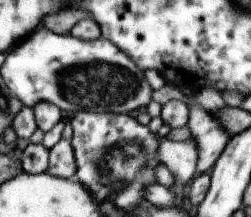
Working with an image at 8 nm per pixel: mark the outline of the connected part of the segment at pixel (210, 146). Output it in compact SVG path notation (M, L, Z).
M196 104L187 107L189 113L185 125L189 128L191 138L197 146L195 175L208 173L230 137L225 134L220 123L211 113Z

